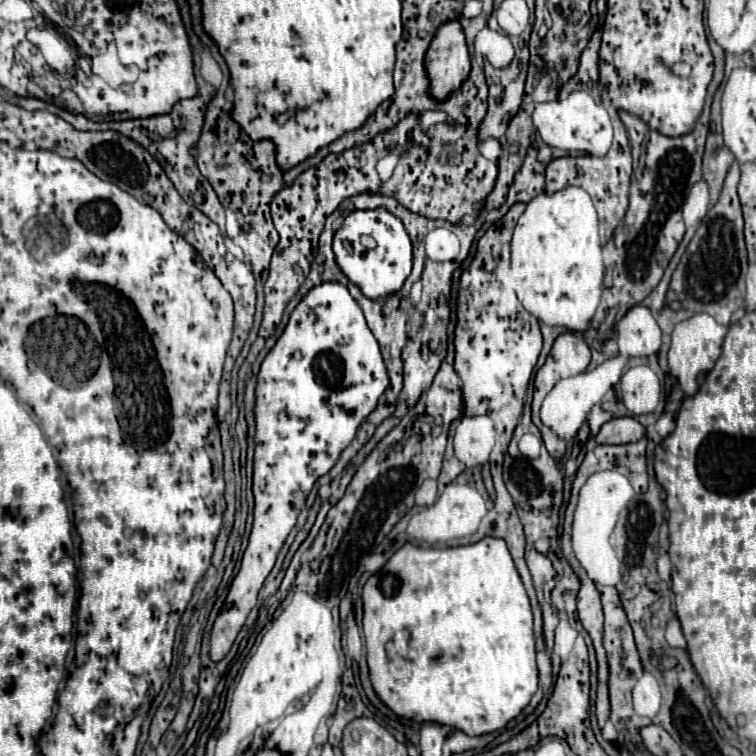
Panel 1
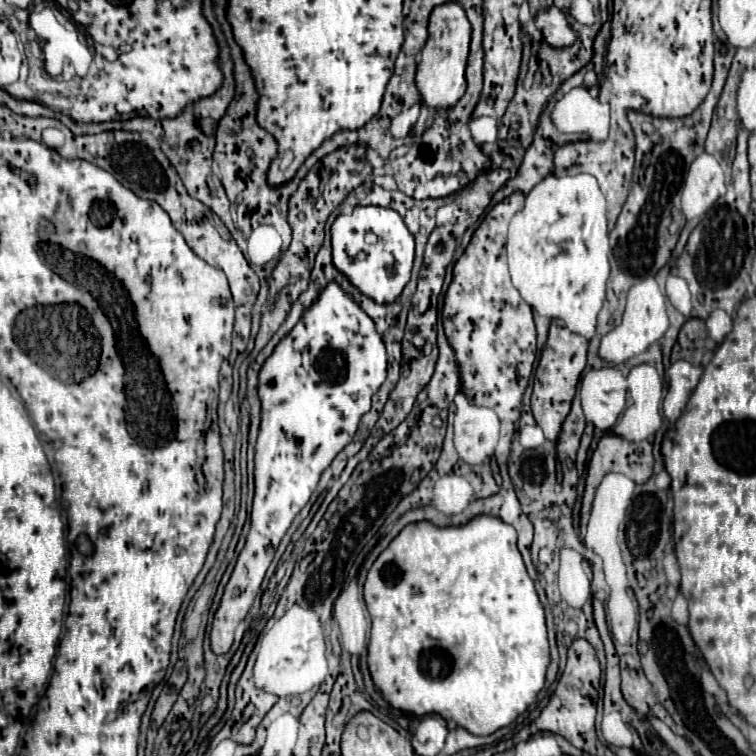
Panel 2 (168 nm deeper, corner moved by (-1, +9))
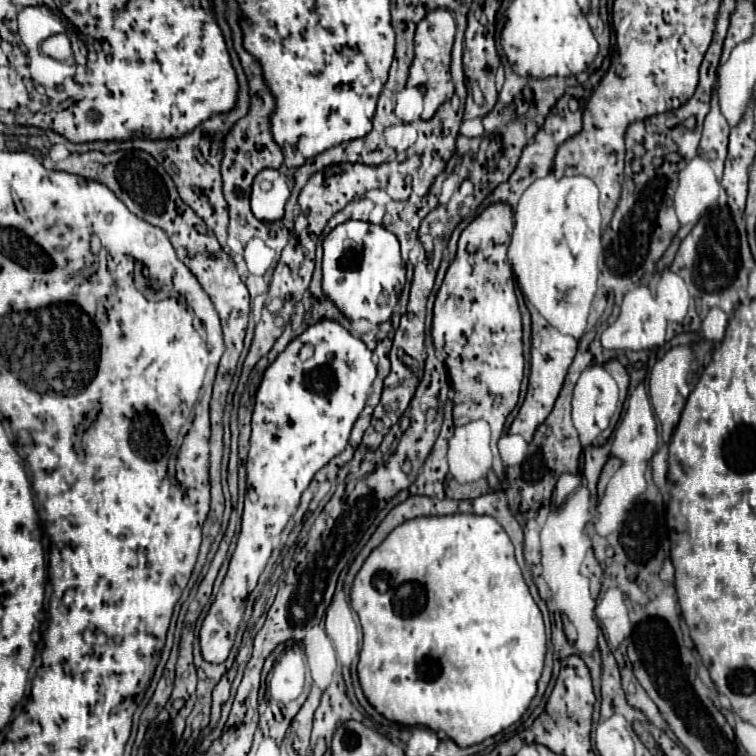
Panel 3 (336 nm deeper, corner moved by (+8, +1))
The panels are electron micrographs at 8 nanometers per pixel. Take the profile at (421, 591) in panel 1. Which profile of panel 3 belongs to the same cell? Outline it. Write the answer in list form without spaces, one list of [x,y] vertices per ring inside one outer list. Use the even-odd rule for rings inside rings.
[[[454,514],[450,518],[414,518],[414,522],[404,522],[402,526],[394,528],[388,534],[386,542],[382,542],[382,546],[378,546],[378,550],[372,550],[372,554],[366,558],[364,566],[356,574],[350,602],[352,608],[358,612],[364,630],[364,644],[358,662],[360,686],[368,702],[384,718],[406,726],[428,726],[434,732],[444,732],[448,738],[454,738],[458,746],[474,746],[518,722],[530,706],[536,694],[536,682],[544,666],[546,632],[540,608],[532,600],[522,572],[514,560],[514,546],[494,518],[476,514]]]

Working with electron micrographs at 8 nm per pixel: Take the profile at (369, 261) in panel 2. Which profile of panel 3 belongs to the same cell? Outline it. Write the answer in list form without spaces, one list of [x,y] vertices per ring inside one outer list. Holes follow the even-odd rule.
[[[346,220],[324,238],[322,290],[342,310],[348,320],[366,318],[372,324],[386,322],[400,298],[406,270],[400,256],[398,238],[384,226]]]

